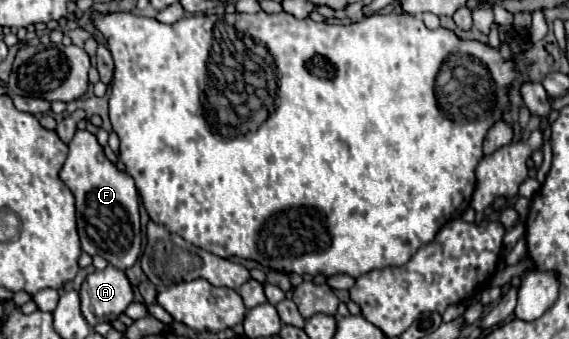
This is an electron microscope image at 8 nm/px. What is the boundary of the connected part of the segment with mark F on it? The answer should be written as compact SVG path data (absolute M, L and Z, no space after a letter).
M78 130L68 144L70 152L60 170L60 180L70 188L76 198L78 236L82 250L90 256L102 256L110 266L126 272L140 256L140 202L134 180L120 172L106 156L96 136L88 130Z

